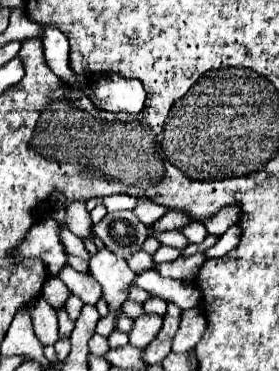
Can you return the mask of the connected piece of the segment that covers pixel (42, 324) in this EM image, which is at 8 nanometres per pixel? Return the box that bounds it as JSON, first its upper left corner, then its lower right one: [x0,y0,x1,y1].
[30,298,58,346]

